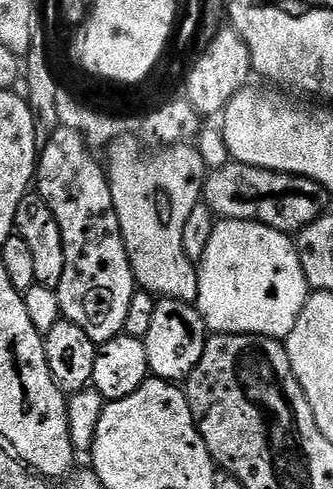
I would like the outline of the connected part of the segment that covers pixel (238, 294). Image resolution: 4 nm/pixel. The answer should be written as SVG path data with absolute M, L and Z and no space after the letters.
M218 220L211 231L207 251L203 251L203 259L196 270L195 304L203 315L206 330L213 335L246 333L252 337L283 339L291 335L291 327L295 327L295 319L299 319L299 311L303 311L303 303L307 303L311 292L303 275L303 263L299 263L294 238L288 233L260 225L257 221Z

